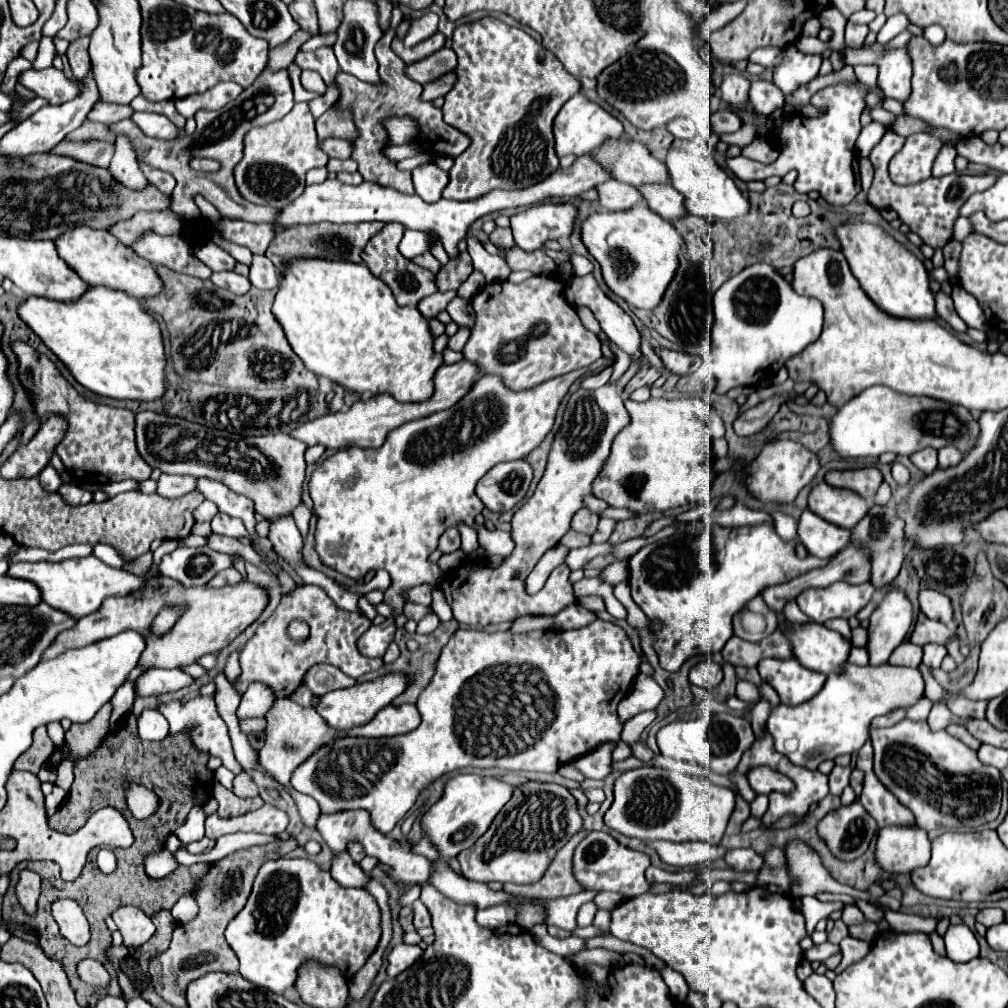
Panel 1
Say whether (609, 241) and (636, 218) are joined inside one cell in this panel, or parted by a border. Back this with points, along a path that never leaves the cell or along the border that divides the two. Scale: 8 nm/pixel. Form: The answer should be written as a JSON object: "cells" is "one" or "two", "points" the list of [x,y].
{"cells":"one","points":[[622,232]]}

